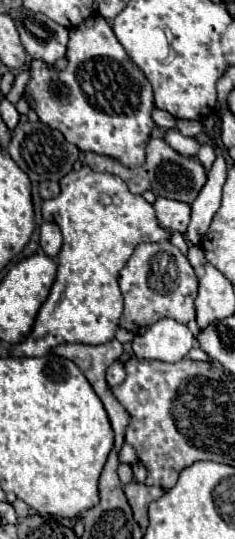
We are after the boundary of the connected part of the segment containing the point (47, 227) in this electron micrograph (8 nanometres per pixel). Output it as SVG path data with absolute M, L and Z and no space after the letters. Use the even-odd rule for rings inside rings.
M42 224L40 228L40 246L44 250L46 256L50 258L56 258L58 252L60 252L60 246L62 246L62 234L60 234L60 228L56 224Z

